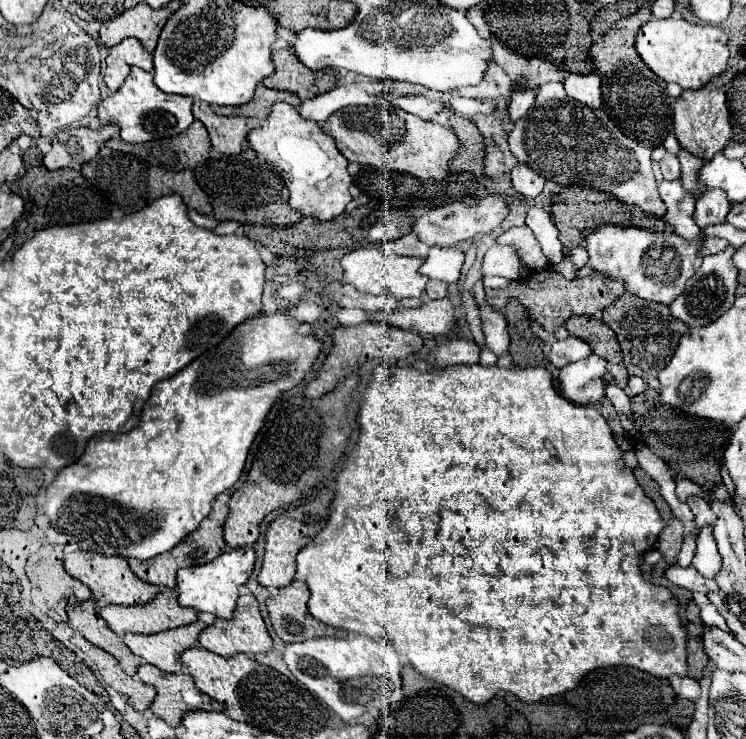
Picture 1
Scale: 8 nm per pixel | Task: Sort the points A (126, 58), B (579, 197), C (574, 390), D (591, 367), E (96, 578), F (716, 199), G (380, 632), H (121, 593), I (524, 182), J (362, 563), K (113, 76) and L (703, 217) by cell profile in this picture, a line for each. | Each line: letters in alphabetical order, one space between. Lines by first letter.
A K
B
C D
E H
F L
G J
I

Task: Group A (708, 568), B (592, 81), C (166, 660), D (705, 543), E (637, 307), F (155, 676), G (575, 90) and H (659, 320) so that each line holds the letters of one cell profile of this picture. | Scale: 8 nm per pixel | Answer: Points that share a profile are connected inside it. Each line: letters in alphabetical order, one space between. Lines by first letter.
A D
B G
C
E H
F

